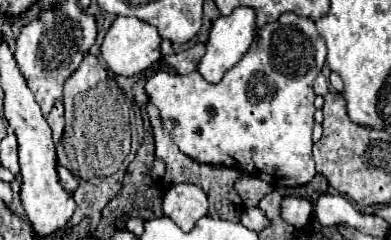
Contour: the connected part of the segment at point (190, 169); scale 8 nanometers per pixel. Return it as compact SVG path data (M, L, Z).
M150 103L148 105L148 115L152 121L152 129L154 129L154 139L156 139L156 157L160 161L164 161L166 165L166 173L162 177L164 185L172 185L172 183L192 183L204 189L204 193L208 195L210 201L210 217L216 219L226 219L226 221L238 221L242 211L244 211L244 203L240 201L240 195L234 189L234 183L240 179L240 171L238 169L228 169L228 167L210 167L210 165L200 165L196 161L192 161L190 157L186 157L184 153L178 151L178 147L172 141L172 135L162 127L162 119L160 119L160 111Z

